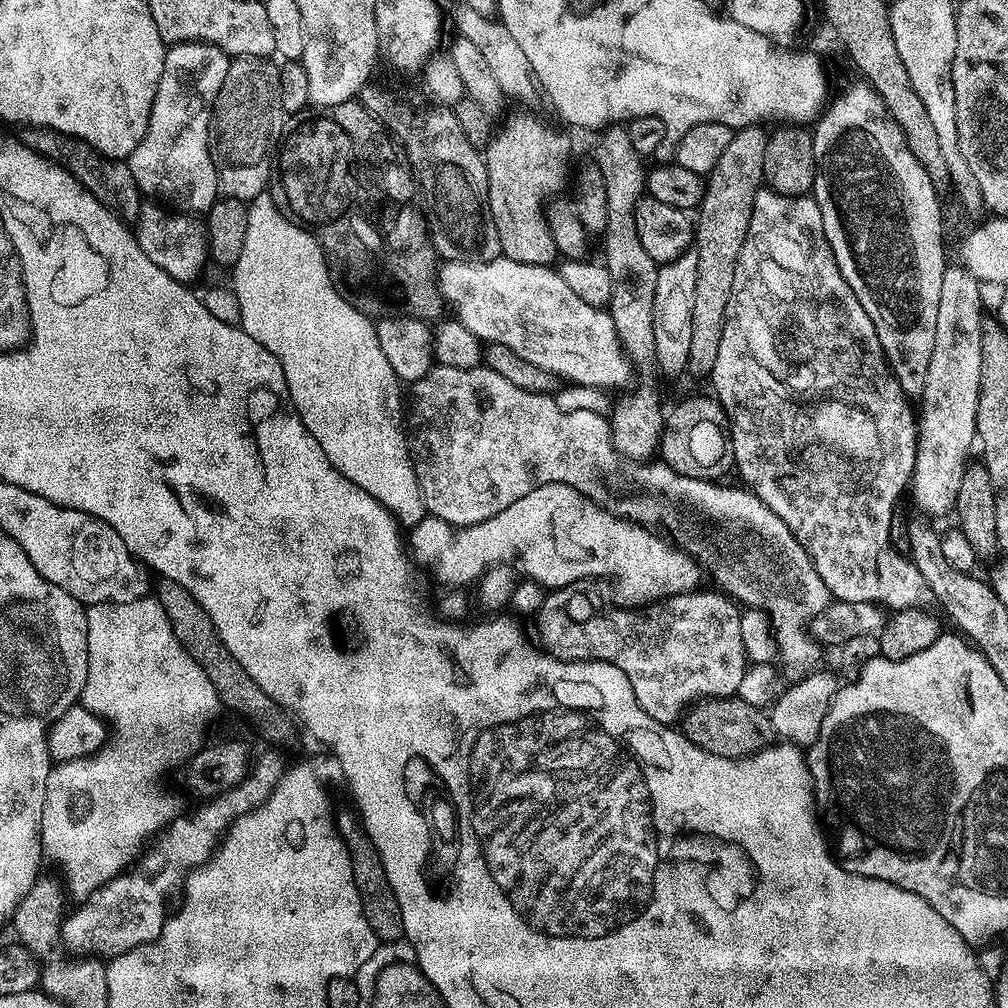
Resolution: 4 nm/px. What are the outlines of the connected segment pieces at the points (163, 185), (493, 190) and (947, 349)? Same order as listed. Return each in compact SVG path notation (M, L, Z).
M188 40L184 44L171 45L164 53L162 78L158 78L158 94L150 114L150 122L142 142L128 155L128 169L134 174L134 182L141 193L180 214L206 214L218 199L216 167L208 149L208 129L212 127L212 105L222 90L226 70L230 63L228 53L216 44L204 44L200 40Z
M516 112L504 120L504 125L497 127L492 133L492 139L483 149L482 155L486 174L488 175L488 201L490 214L494 218L494 226L498 230L500 256L505 260L513 260L526 266L551 265L552 259L557 259L558 253L554 246L554 234L550 234L548 213L546 211L547 198L561 195L564 187L569 187L572 168L572 140L563 132L563 127L555 128L547 124L540 116L532 112Z
M964 266L952 268L945 267L942 274L942 291L938 297L938 326L934 326L934 354L930 356L930 370L926 374L926 382L924 383L924 394L922 403L924 403L924 414L920 414L918 418L918 435L916 438L916 465L912 471L912 483L910 485L910 494L916 498L917 504L924 512L932 512L935 508L955 509L956 499L958 498L958 486L962 486L962 474L970 467L970 459L968 455L972 452L972 444L977 443L978 437L976 434L976 415L978 414L978 398L980 397L980 383L982 382L982 338L986 321L980 315L984 312L984 300L980 297L980 288L982 289L981 281L972 276L968 269Z

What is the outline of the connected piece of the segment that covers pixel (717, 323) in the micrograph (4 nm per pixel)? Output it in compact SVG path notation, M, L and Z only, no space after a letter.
M751 124L749 128L737 128L730 138L730 146L718 158L718 166L708 173L704 185L704 197L698 209L698 217L694 220L694 251L698 254L698 283L694 289L694 327L690 341L690 358L687 371L697 372L707 377L718 358L718 345L724 329L726 306L730 302L730 290L734 290L734 269L738 266L738 254L742 254L742 242L746 242L746 230L750 230L750 214L754 214L754 198L764 178L764 159L766 158L766 142L770 132L760 124Z

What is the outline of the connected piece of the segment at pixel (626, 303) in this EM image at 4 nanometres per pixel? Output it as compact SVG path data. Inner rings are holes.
M610 124L599 129L596 145L592 148L591 159L602 170L602 179L606 182L606 214L608 223L602 229L604 235L603 259L610 270L610 299L606 310L612 316L616 332L620 335L620 342L629 353L634 352L638 356L651 357L654 353L654 290L658 283L658 265L646 249L642 247L642 238L638 238L638 226L636 225L636 204L646 192L646 164L634 150L630 143L630 134L624 124Z

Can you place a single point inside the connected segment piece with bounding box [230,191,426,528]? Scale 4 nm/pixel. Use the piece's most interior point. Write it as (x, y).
(350, 399)

